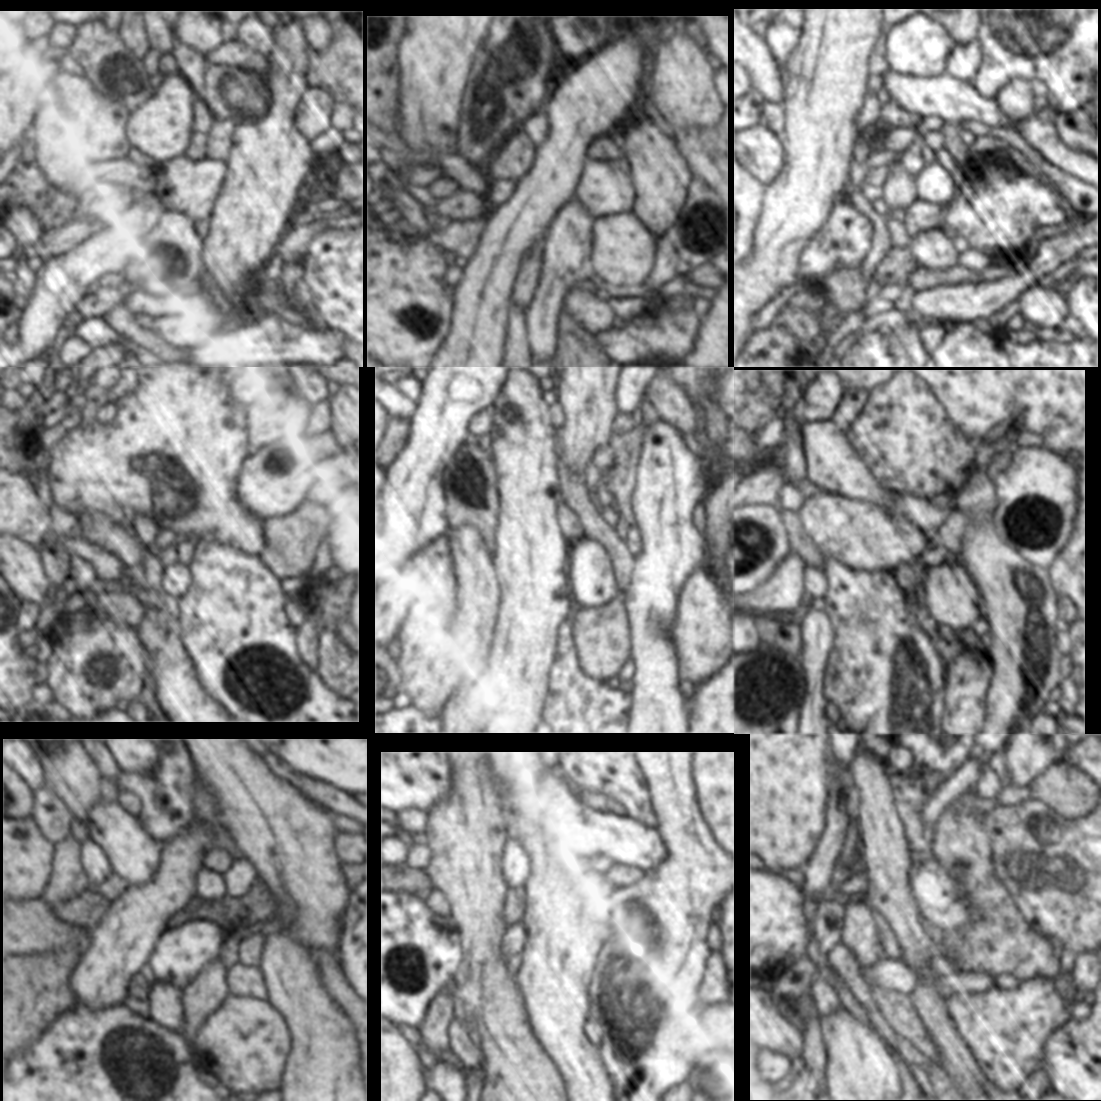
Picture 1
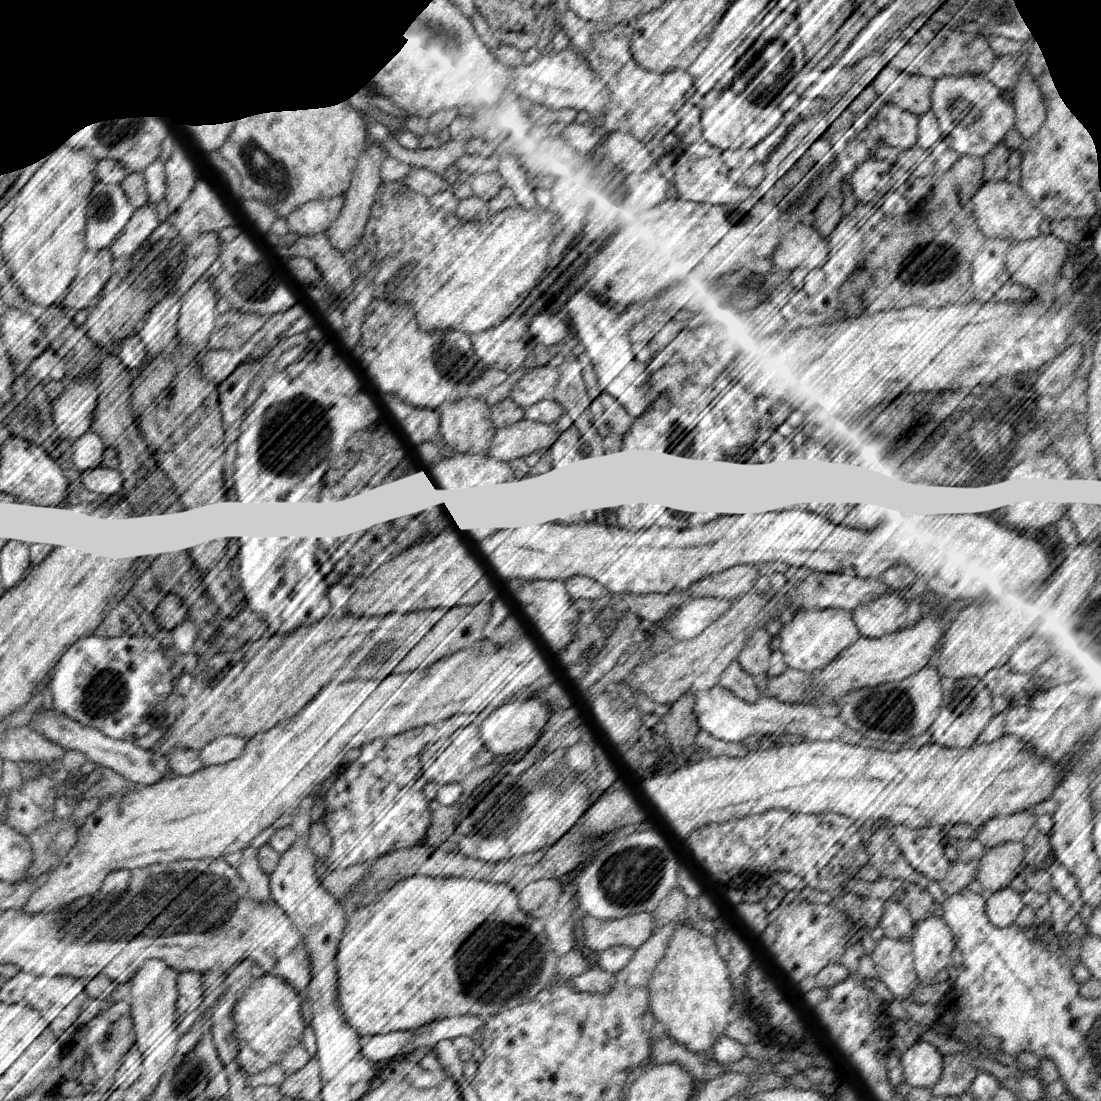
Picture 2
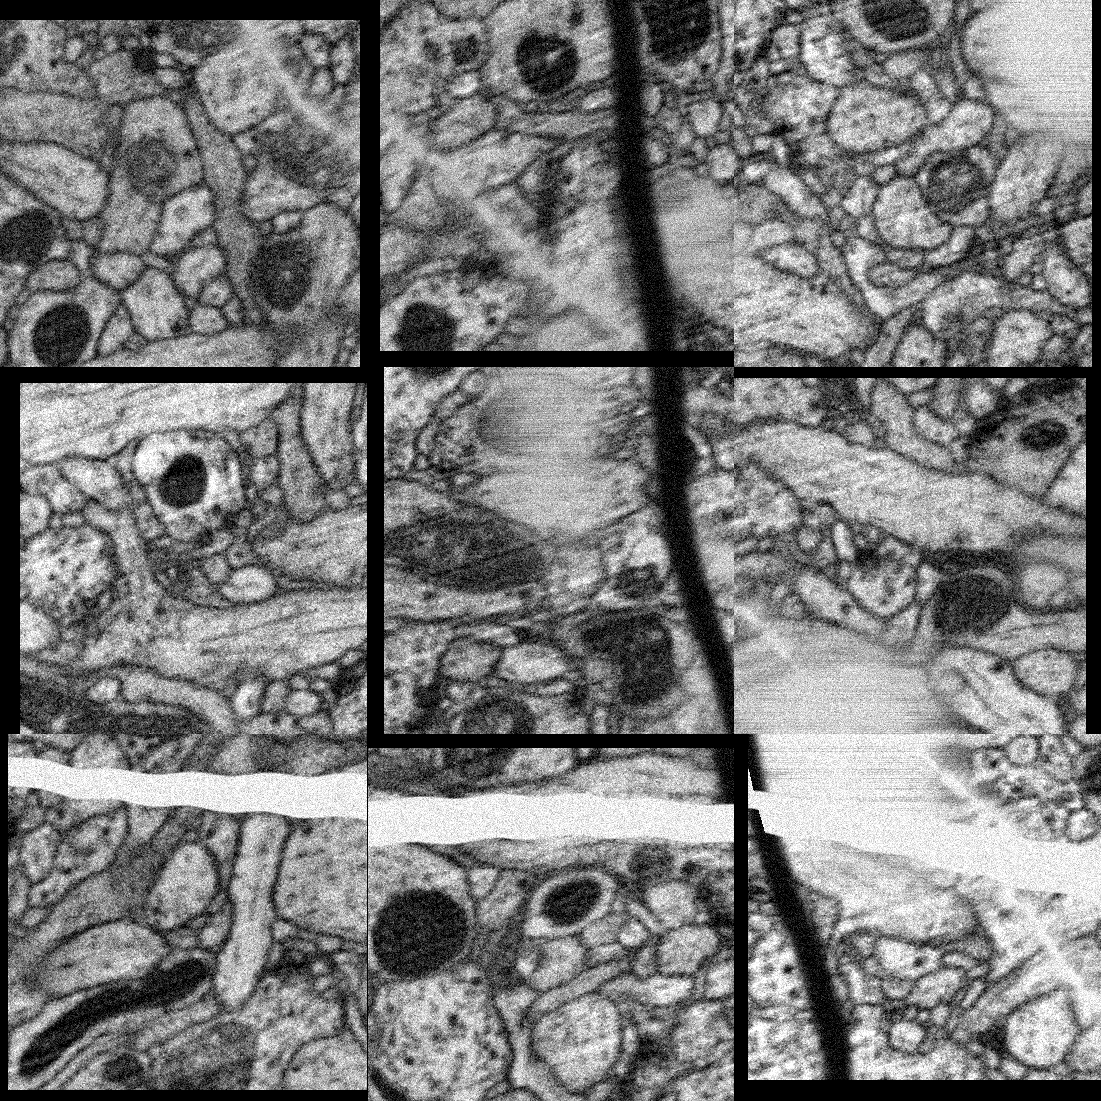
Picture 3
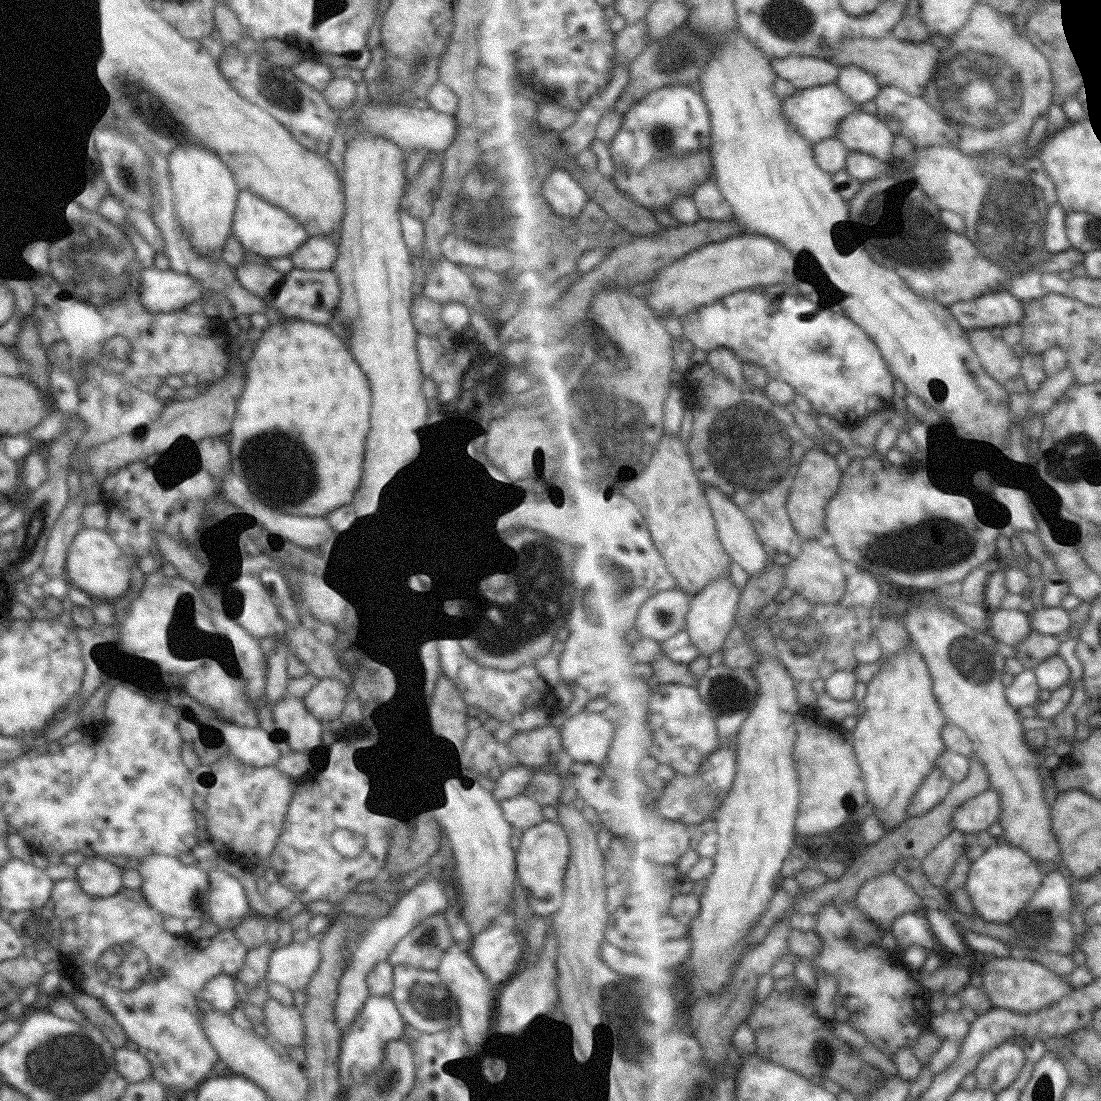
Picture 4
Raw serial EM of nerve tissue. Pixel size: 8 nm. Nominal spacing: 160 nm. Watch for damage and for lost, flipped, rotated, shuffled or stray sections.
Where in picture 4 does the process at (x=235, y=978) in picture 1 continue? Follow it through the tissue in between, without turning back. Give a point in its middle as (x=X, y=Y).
(x=804, y=71)

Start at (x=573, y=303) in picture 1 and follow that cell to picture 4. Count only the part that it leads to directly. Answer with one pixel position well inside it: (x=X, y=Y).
(x=523, y=811)

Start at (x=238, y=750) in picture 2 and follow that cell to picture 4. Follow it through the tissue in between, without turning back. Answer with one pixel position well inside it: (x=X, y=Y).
(x=569, y=200)

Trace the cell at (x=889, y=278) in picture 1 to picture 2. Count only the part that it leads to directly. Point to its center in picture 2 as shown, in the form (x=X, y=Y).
(x=918, y=901)

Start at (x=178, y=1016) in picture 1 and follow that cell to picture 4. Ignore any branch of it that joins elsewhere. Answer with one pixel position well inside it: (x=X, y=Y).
(x=859, y=84)

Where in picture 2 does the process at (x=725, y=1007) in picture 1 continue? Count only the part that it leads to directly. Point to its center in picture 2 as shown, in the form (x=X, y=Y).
(x=152, y=1006)

